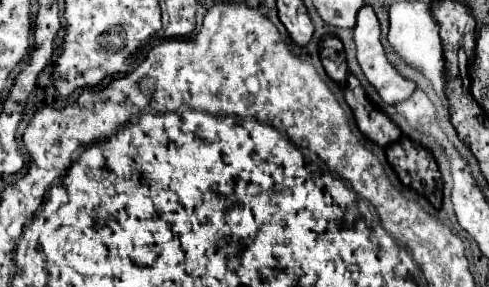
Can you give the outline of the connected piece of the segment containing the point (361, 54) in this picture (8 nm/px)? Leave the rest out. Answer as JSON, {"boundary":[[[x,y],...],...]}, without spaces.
{"boundary":[[[364,7],[360,9],[358,13],[358,19],[356,19],[356,27],[354,27],[354,43],[356,43],[356,59],[360,63],[360,69],[364,71],[366,79],[370,81],[370,85],[378,91],[378,95],[382,97],[384,103],[388,105],[396,105],[400,101],[406,101],[412,91],[414,91],[414,83],[412,81],[406,81],[386,59],[384,55],[384,49],[382,49],[382,43],[380,43],[380,25],[378,25],[378,19],[374,15],[374,9],[372,7]]]}

